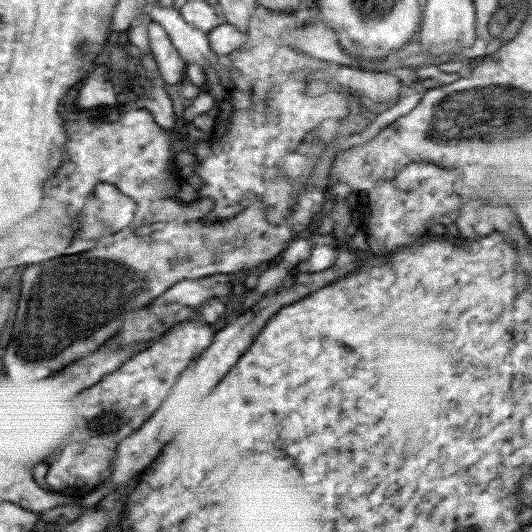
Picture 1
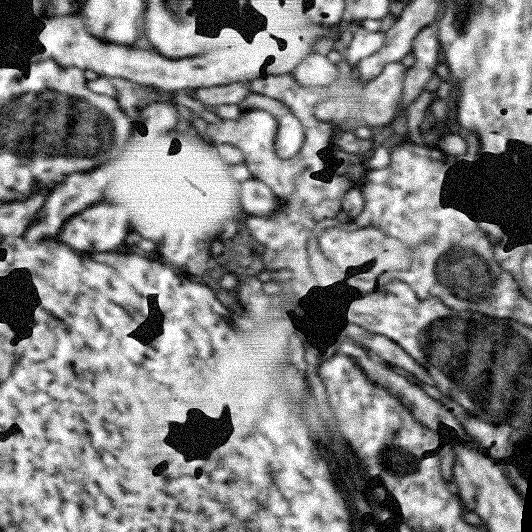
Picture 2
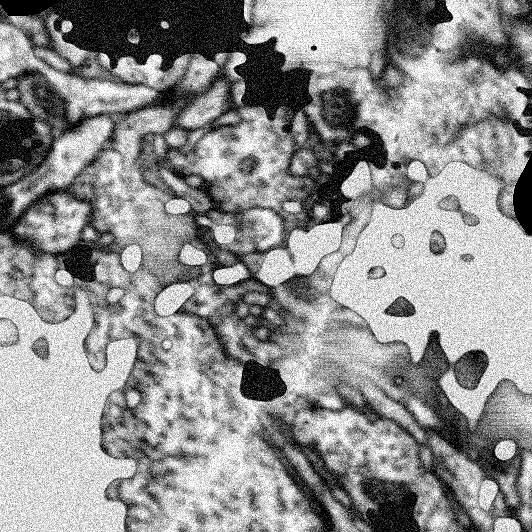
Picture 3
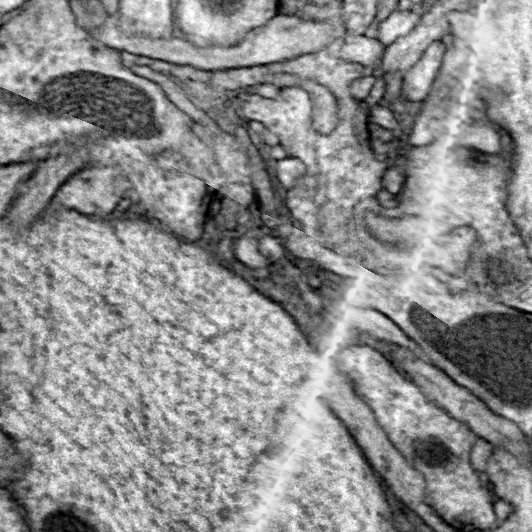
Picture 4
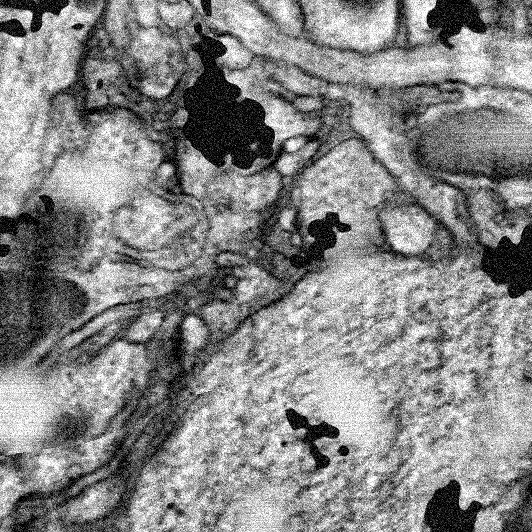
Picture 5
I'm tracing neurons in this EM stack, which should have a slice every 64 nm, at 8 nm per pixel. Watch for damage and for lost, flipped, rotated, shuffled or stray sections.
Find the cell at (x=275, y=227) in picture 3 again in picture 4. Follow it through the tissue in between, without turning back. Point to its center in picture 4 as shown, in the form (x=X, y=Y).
(x=288, y=172)

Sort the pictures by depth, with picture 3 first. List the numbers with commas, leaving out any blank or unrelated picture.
3, 5, 2, 4, 1

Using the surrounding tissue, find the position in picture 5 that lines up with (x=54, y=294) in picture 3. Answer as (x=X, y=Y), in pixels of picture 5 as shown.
(x=406, y=294)

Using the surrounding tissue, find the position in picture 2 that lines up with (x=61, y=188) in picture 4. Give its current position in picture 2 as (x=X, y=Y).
(x=63, y=228)

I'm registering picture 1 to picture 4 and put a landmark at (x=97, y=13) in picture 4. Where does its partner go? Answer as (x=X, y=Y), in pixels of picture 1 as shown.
(x=497, y=24)

